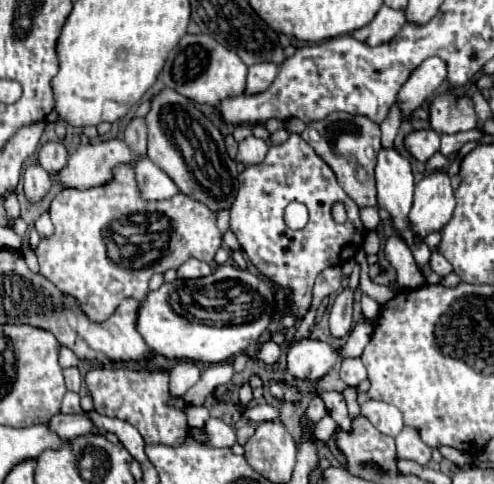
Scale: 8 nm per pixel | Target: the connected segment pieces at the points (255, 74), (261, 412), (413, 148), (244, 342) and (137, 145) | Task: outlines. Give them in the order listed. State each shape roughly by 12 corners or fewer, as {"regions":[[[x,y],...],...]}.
{"regions":[[[272,63],[252,65],[248,69],[246,93],[266,91],[278,73]],[[252,403],[242,417],[252,423],[276,421],[278,411],[268,403]],[[434,129],[412,131],[404,147],[426,163],[440,149]],[[234,265],[150,291],[138,333],[166,359],[224,363],[274,321]],[[134,117],[124,141],[138,155],[146,153],[146,121]]]}

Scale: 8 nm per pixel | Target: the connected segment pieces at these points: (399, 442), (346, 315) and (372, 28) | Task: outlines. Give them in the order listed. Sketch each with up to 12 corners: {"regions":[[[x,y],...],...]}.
{"regions":[[[404,427],[396,437],[398,459],[420,465],[430,461],[432,449],[416,429]],[[344,289],[330,311],[332,337],[352,327],[352,291]],[[382,5],[352,35],[362,43],[390,41],[406,23],[404,11]]]}

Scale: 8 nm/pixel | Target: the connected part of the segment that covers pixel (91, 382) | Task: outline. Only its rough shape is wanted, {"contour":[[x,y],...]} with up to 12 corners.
{"contour":[[98,367],[94,411],[132,423],[146,445],[182,445],[184,399],[168,371]]}

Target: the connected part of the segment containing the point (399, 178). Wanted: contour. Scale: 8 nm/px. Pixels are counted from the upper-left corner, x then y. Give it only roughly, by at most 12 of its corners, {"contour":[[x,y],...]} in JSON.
{"contour":[[380,149],[378,207],[386,209],[398,237],[422,271],[430,249],[412,231],[414,197],[410,163]]}

